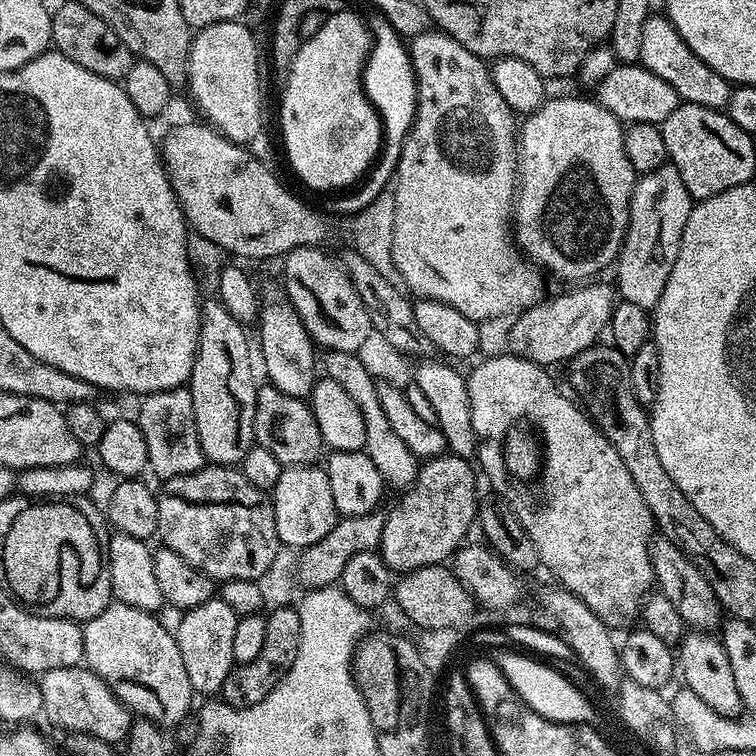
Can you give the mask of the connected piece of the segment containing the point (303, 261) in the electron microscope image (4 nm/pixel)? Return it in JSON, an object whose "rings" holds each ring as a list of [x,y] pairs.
{"rings":[[[320,246],[295,248],[283,257],[284,295],[294,306],[298,318],[302,318],[302,326],[310,334],[313,344],[329,352],[355,352],[373,335],[370,314],[366,314],[366,306],[362,306],[362,298],[358,298],[358,290],[348,277],[343,263],[324,253]]]}

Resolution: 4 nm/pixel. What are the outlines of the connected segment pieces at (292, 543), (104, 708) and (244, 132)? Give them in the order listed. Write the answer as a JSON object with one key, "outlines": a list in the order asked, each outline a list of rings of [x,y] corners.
{"outlines":[[[[303,464],[284,468],[276,485],[270,490],[274,506],[274,526],[278,526],[281,545],[292,550],[305,550],[322,542],[330,530],[334,530],[338,513],[334,506],[334,494],[330,494],[330,478],[323,467]]],[[[86,666],[59,668],[43,673],[38,680],[41,688],[43,715],[49,716],[65,733],[85,732],[94,738],[102,738],[113,746],[127,741],[133,713],[112,692],[112,688],[98,674]]],[[[240,20],[218,22],[214,26],[199,29],[192,37],[188,55],[188,79],[186,88],[192,91],[192,100],[200,107],[205,121],[227,140],[235,144],[251,145],[251,140],[260,132],[264,112],[260,109],[260,52],[250,29]]]]}

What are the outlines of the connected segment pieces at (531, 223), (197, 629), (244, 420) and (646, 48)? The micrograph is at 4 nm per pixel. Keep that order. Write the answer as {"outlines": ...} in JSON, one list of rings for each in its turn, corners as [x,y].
{"outlines":[[[[556,96],[545,99],[538,110],[527,113],[518,128],[518,195],[514,201],[514,243],[521,253],[537,268],[549,277],[557,276],[560,280],[576,280],[572,282],[588,282],[599,274],[603,268],[611,269],[616,263],[616,256],[624,244],[628,219],[630,218],[630,202],[632,191],[638,179],[638,173],[631,165],[624,145],[625,125],[610,110],[606,110],[595,99],[583,100],[580,96]]],[[[213,598],[202,602],[202,606],[194,606],[193,608],[187,609],[183,613],[184,616],[180,620],[180,625],[175,625],[174,635],[178,642],[178,654],[182,654],[182,663],[186,666],[186,674],[190,678],[190,686],[192,687],[193,693],[200,694],[200,692],[212,692],[208,694],[216,694],[221,691],[226,682],[226,678],[230,675],[234,667],[234,630],[236,629],[237,615],[234,610],[230,610],[230,606],[226,606],[226,602],[222,602],[219,598]]],[[[218,298],[205,299],[200,306],[200,341],[191,377],[186,385],[194,398],[194,422],[198,422],[198,442],[202,442],[204,459],[208,464],[243,465],[248,451],[256,444],[254,414],[256,413],[256,389],[258,381],[252,377],[254,352],[248,349],[245,325],[236,320],[230,310]]],[[[653,14],[648,17],[642,30],[639,63],[654,74],[658,74],[658,78],[666,78],[666,82],[674,86],[674,90],[679,94],[683,103],[727,109],[733,85],[726,78],[722,78],[722,74],[710,70],[710,66],[706,66],[706,62],[702,62],[702,58],[698,58],[698,54],[694,54],[694,50],[690,50],[686,42],[682,42],[682,34],[674,30],[667,15]]]]}

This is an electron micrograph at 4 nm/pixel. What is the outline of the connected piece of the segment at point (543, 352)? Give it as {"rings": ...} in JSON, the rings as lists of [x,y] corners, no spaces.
{"rings":[[[600,282],[573,287],[576,288],[573,292],[564,292],[553,300],[541,299],[540,303],[523,309],[508,328],[507,351],[535,364],[553,366],[563,365],[574,354],[592,347],[605,335],[612,310],[618,303],[618,293],[611,283],[596,283]]]}

